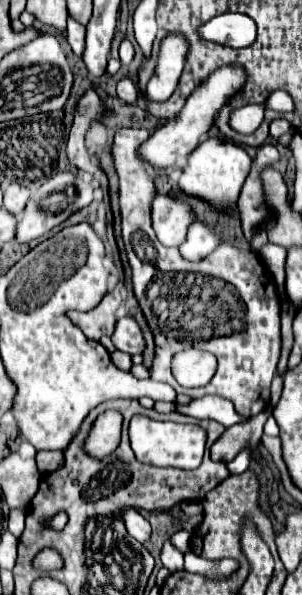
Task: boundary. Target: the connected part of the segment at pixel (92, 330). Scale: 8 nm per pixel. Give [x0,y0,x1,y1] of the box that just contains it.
[69,286,121,340]

